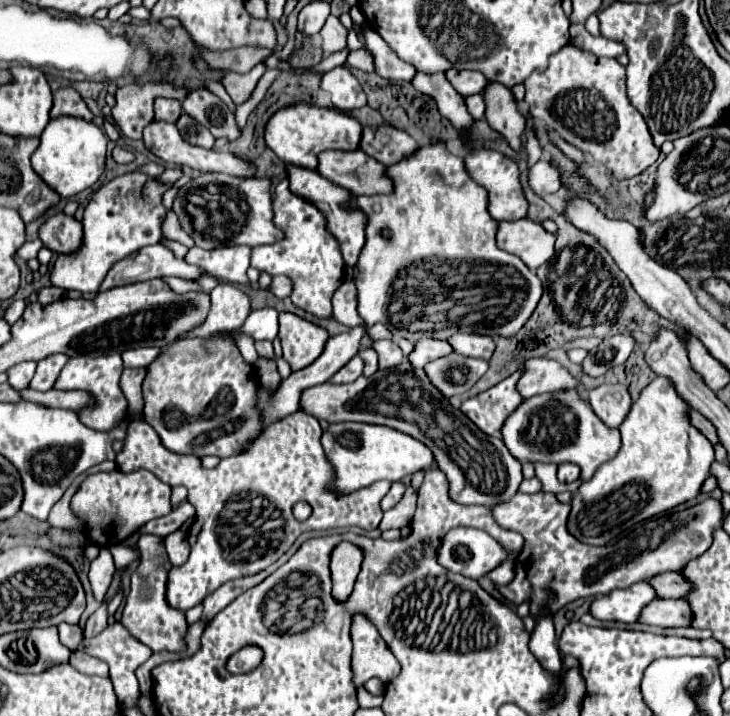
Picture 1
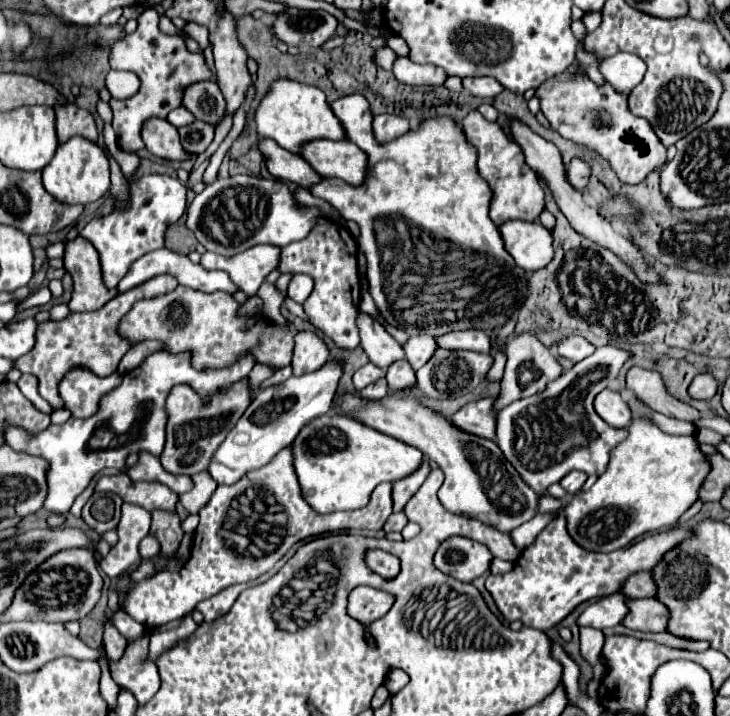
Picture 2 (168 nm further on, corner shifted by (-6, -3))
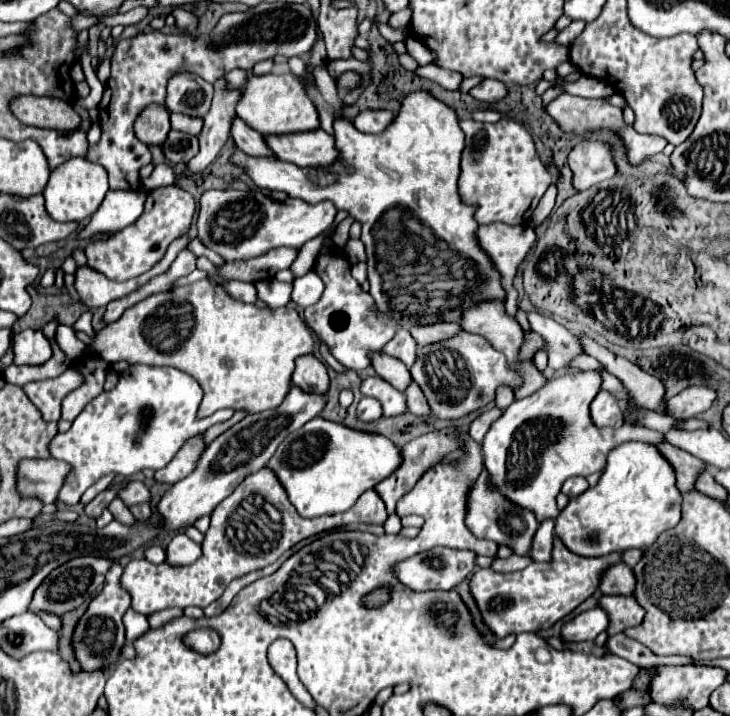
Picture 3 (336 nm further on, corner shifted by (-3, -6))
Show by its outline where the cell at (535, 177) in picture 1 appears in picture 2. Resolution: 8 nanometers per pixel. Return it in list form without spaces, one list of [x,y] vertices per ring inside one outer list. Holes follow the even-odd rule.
[[[572,158],[572,162],[568,164],[568,180],[574,188],[584,190],[584,186],[590,180],[590,166],[588,162],[584,162],[582,158]]]

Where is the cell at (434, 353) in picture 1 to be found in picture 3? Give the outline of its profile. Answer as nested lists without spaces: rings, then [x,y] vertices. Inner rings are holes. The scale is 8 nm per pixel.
[[[399,329],[395,333],[395,337],[383,347],[385,353],[401,359],[409,369],[417,359],[417,341],[411,337],[411,333],[407,329]]]

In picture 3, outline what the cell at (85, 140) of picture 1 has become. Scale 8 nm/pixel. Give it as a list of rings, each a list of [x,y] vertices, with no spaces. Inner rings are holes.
[[[73,157],[51,171],[43,195],[45,207],[55,221],[83,221],[85,217],[91,217],[97,211],[107,191],[107,171],[85,157]]]

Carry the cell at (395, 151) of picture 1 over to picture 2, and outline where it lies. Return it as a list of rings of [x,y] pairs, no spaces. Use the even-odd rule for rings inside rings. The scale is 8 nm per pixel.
[[[376,114],[372,126],[374,126],[374,134],[378,142],[394,140],[396,136],[402,136],[410,130],[408,120],[396,114]]]

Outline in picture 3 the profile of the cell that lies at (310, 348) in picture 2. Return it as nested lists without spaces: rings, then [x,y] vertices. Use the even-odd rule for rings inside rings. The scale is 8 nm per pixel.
[[[301,355],[295,361],[295,371],[293,371],[293,385],[305,389],[305,391],[315,391],[315,393],[327,393],[329,389],[329,375],[327,367],[317,359],[317,355]]]

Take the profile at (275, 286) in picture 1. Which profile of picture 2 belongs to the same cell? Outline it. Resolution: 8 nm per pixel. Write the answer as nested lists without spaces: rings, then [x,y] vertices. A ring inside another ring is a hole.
[[[296,274],[288,286],[288,298],[296,300],[296,302],[304,302],[308,298],[308,294],[312,294],[314,288],[314,280],[308,274]]]

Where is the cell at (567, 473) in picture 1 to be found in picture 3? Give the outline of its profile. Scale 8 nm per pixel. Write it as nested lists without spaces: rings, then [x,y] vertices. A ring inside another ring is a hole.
[[[569,477],[569,479],[563,483],[561,493],[565,493],[569,499],[573,499],[573,497],[581,495],[587,487],[589,487],[589,485],[587,485],[585,477]]]

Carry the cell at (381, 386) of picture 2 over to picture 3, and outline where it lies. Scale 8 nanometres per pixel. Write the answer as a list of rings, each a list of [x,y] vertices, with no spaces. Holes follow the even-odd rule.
[[[363,397],[357,407],[357,417],[363,421],[375,421],[381,417],[381,403],[373,397]]]

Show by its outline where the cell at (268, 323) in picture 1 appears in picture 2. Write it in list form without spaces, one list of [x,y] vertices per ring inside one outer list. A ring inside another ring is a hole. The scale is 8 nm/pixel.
[[[154,352],[144,362],[126,372],[122,382],[112,390],[106,392],[100,400],[100,408],[96,416],[90,416],[90,420],[76,420],[70,418],[62,426],[50,426],[40,434],[28,434],[22,428],[8,428],[6,432],[6,444],[20,452],[30,452],[34,456],[46,458],[50,462],[48,470],[48,498],[44,502],[44,508],[56,514],[66,514],[70,506],[74,504],[76,496],[82,494],[82,490],[90,484],[90,480],[104,468],[118,468],[122,470],[126,466],[126,458],[132,452],[152,452],[152,456],[160,458],[160,452],[164,450],[164,424],[168,424],[168,412],[164,412],[164,404],[168,398],[168,392],[176,384],[188,384],[192,386],[204,404],[210,402],[210,398],[216,392],[228,390],[232,384],[240,382],[248,376],[252,370],[254,358],[244,356],[240,362],[236,362],[230,368],[224,370],[210,370],[210,372],[196,372],[190,366],[188,354],[172,356],[168,352]]]

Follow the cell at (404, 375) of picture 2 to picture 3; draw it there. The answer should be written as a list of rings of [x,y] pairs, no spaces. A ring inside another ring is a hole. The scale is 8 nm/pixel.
[[[411,381],[405,389],[405,399],[407,399],[407,409],[415,415],[427,415],[429,413],[429,405],[427,405],[427,399],[423,395],[423,391],[417,387],[415,381]]]

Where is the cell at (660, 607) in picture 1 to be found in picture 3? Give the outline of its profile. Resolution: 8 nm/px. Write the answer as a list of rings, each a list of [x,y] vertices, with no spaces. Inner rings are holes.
[[[605,595],[599,601],[599,607],[609,615],[609,629],[607,635],[613,637],[629,627],[637,627],[645,619],[645,609],[633,597],[613,597]]]

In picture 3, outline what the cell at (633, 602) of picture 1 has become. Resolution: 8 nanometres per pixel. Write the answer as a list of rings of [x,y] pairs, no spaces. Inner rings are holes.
[[[601,607],[589,609],[563,627],[563,641],[593,641],[599,633],[607,631],[609,617]]]

